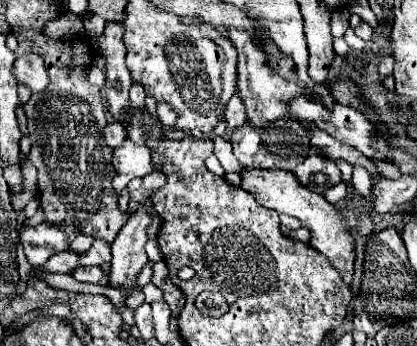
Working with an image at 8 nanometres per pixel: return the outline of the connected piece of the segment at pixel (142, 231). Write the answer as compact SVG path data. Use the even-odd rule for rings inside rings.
M140 203L138 209L130 213L126 225L120 229L120 233L112 243L112 263L110 263L108 285L120 287L126 297L138 289L136 277L140 269L148 263L144 245L148 241L148 227L152 223L150 207L152 205Z

